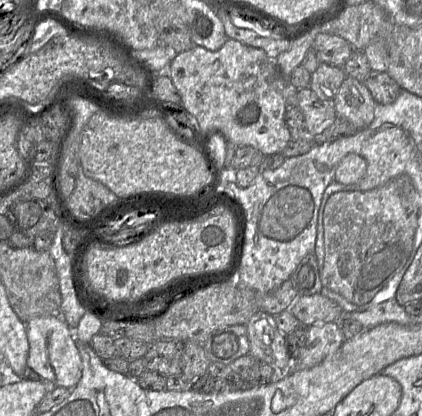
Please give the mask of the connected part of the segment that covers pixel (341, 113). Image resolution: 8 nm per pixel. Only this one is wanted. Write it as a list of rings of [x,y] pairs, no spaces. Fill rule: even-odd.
[[[346,76],[332,101],[337,117],[346,119],[357,130],[368,127],[374,120],[376,101],[366,86]]]

